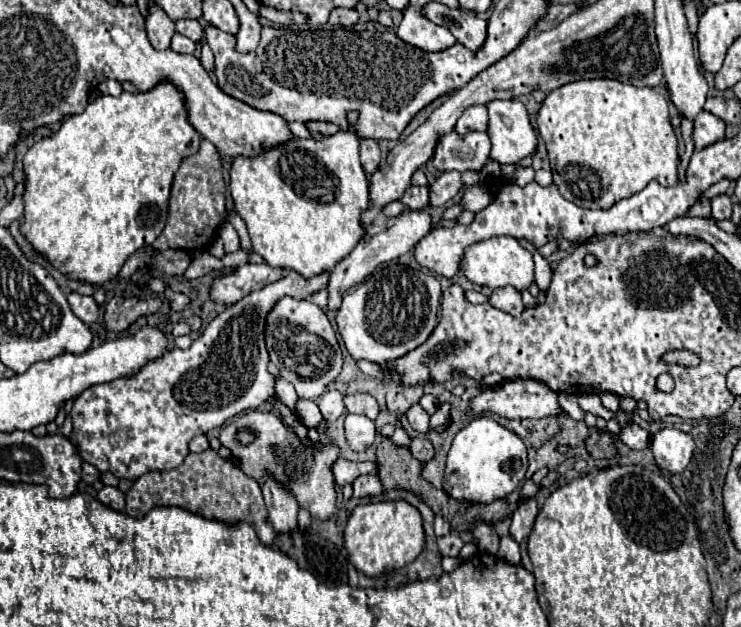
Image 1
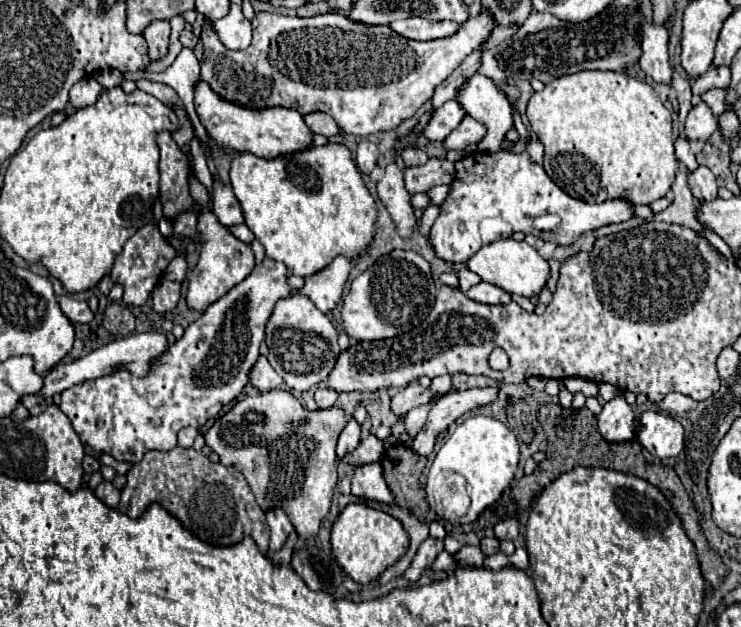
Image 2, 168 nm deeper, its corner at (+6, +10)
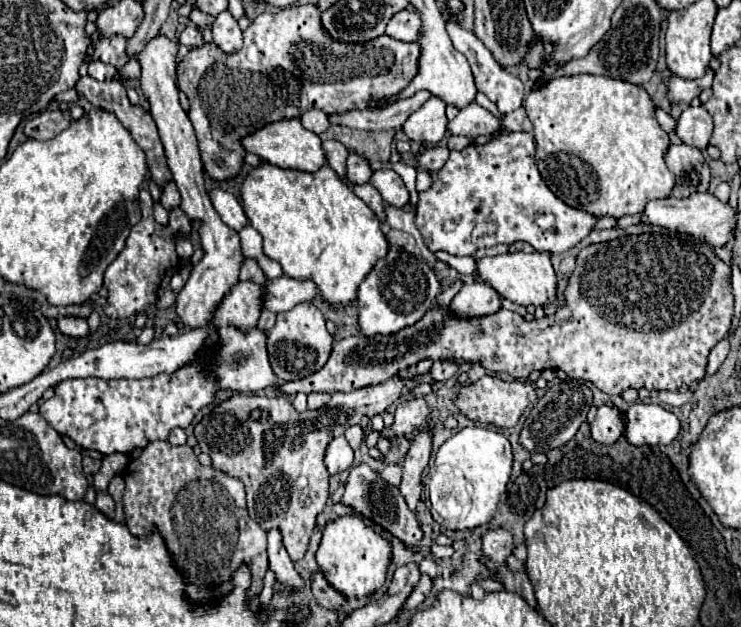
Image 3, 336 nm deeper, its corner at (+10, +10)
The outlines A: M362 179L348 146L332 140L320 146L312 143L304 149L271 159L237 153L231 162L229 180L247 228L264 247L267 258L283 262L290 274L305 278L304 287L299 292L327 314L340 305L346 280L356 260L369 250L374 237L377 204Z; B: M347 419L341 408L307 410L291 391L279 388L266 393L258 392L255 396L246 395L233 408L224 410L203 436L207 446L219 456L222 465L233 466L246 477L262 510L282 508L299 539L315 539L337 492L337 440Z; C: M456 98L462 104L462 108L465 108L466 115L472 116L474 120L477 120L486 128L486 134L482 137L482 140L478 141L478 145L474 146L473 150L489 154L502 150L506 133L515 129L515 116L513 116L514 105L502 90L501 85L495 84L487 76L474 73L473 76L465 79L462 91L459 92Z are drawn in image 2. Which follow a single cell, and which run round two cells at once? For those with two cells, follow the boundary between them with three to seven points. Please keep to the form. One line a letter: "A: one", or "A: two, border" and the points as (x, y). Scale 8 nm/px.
A: two, border (355, 261), (340, 253), (325, 266), (305, 278)
B: one
C: one

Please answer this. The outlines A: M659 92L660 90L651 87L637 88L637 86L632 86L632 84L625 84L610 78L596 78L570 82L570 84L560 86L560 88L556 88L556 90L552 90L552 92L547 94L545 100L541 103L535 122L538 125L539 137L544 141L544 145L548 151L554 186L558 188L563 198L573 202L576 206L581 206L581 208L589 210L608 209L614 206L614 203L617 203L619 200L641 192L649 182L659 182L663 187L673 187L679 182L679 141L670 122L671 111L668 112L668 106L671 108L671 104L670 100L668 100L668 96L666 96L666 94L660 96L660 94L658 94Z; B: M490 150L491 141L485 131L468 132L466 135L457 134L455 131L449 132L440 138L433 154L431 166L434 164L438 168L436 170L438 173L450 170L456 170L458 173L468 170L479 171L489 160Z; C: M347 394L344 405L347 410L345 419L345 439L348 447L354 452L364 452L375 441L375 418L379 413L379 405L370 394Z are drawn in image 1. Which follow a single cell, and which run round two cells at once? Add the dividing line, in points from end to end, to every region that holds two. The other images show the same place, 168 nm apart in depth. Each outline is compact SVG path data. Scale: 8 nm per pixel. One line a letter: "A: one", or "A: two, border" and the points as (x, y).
A: one
B: one
C: two, border (347, 413), (363, 414), (373, 421)

